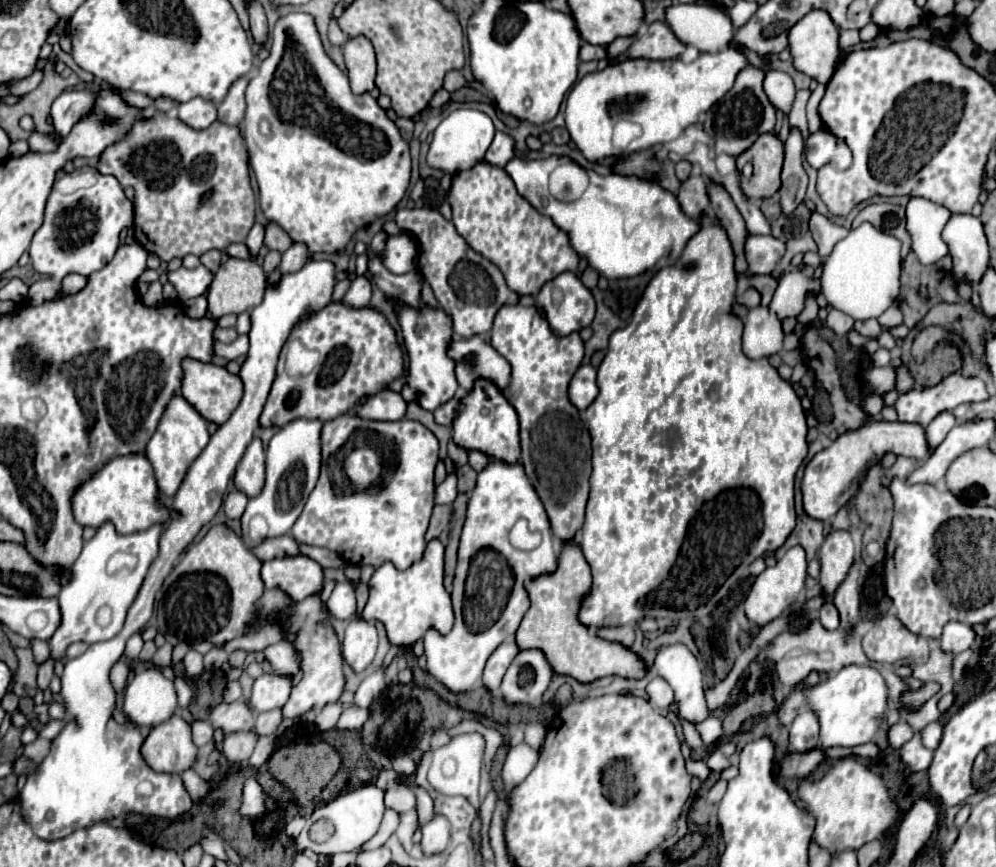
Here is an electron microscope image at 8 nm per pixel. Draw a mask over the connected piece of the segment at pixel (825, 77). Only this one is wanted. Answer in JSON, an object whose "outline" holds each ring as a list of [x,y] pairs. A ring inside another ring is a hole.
{"outline":[[[811,10],[789,30],[789,50],[799,72],[805,72],[819,84],[827,84],[843,56],[839,46],[839,26],[831,22],[831,16],[825,10]]]}

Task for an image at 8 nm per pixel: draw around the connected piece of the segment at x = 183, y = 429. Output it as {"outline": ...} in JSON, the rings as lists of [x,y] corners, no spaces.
{"outline":[[[177,394],[169,402],[169,406],[167,406],[167,410],[165,410],[155,434],[151,436],[147,450],[145,450],[149,462],[153,464],[157,486],[165,496],[169,496],[169,498],[175,496],[175,490],[179,490],[179,486],[183,482],[183,474],[187,474],[191,462],[195,462],[195,458],[203,452],[207,442],[209,442],[207,422],[183,396]]]}

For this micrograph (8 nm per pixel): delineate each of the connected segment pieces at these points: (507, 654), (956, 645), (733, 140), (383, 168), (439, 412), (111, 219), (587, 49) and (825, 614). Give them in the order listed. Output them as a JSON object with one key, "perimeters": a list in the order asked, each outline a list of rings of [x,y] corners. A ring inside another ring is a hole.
{"perimeters":[[[[505,640],[493,654],[491,658],[487,660],[487,666],[485,666],[485,674],[483,674],[483,686],[497,694],[499,686],[501,686],[501,680],[503,680],[503,674],[507,670],[507,666],[513,662],[513,658],[517,656],[519,652],[519,646],[515,644],[515,640]]],[[[949,622],[943,628],[943,634],[939,638],[941,648],[951,654],[959,654],[963,650],[969,650],[975,644],[975,630],[963,622]]],[[[749,64],[747,68],[743,68],[739,72],[735,86],[715,106],[711,106],[709,112],[705,112],[703,130],[707,134],[711,132],[717,156],[729,154],[729,156],[737,158],[739,154],[749,150],[761,134],[773,132],[775,122],[777,122],[777,110],[773,108],[773,104],[767,100],[767,96],[763,92],[763,86],[761,86],[763,76],[765,76],[765,72],[761,68]]],[[[291,12],[283,18],[277,20],[275,28],[271,30],[271,56],[267,60],[263,60],[263,64],[259,66],[259,72],[255,78],[251,78],[249,86],[247,86],[247,112],[245,112],[245,144],[251,156],[251,166],[253,172],[257,176],[259,182],[259,204],[263,214],[267,216],[267,220],[277,222],[289,236],[293,242],[303,242],[309,252],[341,252],[353,238],[353,234],[373,222],[377,222],[379,218],[385,218],[387,214],[397,210],[397,204],[403,200],[409,182],[411,182],[411,152],[409,152],[409,144],[403,140],[403,136],[399,134],[397,126],[393,120],[389,120],[389,116],[385,114],[385,110],[379,106],[377,98],[373,98],[369,92],[359,94],[359,98],[353,96],[351,88],[349,88],[349,78],[347,74],[343,74],[333,60],[325,54],[313,16],[309,14],[301,14],[301,12]]],[[[453,398],[453,400],[449,400],[447,404],[443,404],[443,406],[439,406],[433,414],[435,414],[435,422],[437,424],[445,424],[445,426],[451,426],[453,424],[453,420],[455,420],[455,414],[457,414],[457,410],[461,408],[461,400],[459,398]]],[[[97,174],[95,186],[79,188],[71,194],[53,188],[45,208],[45,222],[33,236],[29,248],[33,268],[39,274],[47,274],[49,280],[35,282],[29,288],[25,302],[37,306],[47,300],[53,300],[59,294],[61,282],[67,274],[89,276],[91,272],[101,270],[115,256],[121,230],[131,224],[133,224],[133,204],[125,198],[123,188],[113,176]]],[[[583,42],[581,44],[581,50],[579,50],[579,58],[581,60],[601,60],[601,58],[607,58],[607,52],[601,46]]],[[[827,600],[827,602],[821,606],[819,620],[821,620],[821,624],[823,624],[827,630],[839,628],[839,612],[837,612],[837,608],[835,608],[835,604],[833,604],[831,600]]]]}

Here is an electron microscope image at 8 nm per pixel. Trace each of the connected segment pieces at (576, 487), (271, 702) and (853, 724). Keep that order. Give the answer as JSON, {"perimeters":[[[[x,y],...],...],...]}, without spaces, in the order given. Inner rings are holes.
{"perimeters":[[[[523,296],[515,306],[503,306],[493,322],[491,328],[491,344],[493,348],[511,364],[511,384],[509,384],[509,402],[519,414],[521,424],[521,464],[535,486],[553,534],[561,542],[573,542],[577,532],[583,528],[585,518],[585,504],[589,496],[589,476],[591,476],[591,436],[587,426],[579,418],[579,410],[571,404],[567,386],[583,360],[583,340],[577,332],[567,336],[557,336],[547,318],[537,312],[535,302],[531,296]]],[[[263,674],[261,678],[255,680],[249,702],[257,712],[283,708],[291,694],[291,686],[293,686],[291,678],[279,674]]],[[[845,666],[835,676],[811,688],[809,704],[819,716],[821,724],[821,746],[861,746],[871,742],[885,722],[889,690],[883,676],[871,666]]]]}

